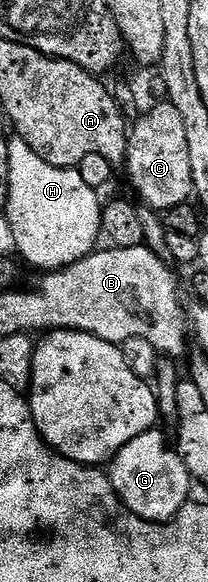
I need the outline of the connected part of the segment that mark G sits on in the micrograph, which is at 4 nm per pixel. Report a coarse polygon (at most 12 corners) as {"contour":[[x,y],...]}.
{"contour":[[161,429],[108,464],[121,503],[168,523],[190,502],[190,473]]}

